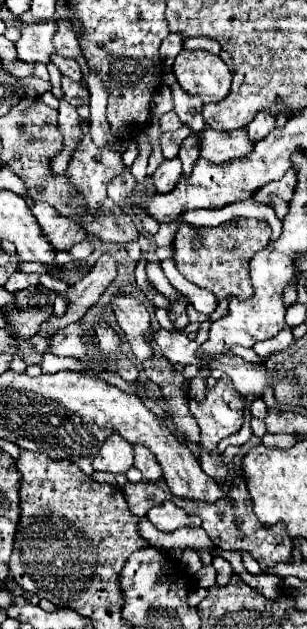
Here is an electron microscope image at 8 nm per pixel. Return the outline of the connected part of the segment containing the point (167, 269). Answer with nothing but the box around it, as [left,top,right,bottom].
[160,259,218,313]

